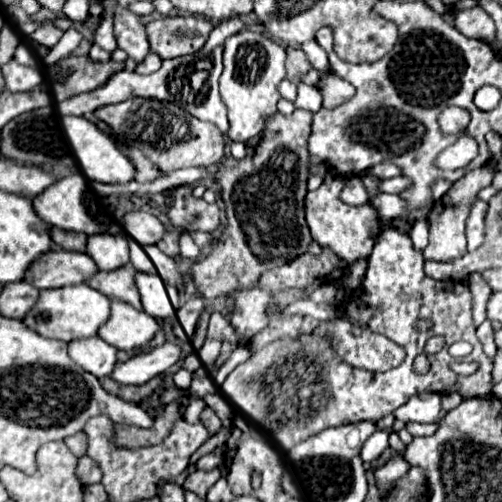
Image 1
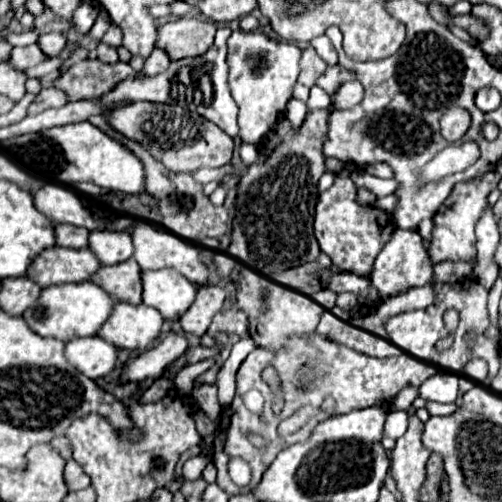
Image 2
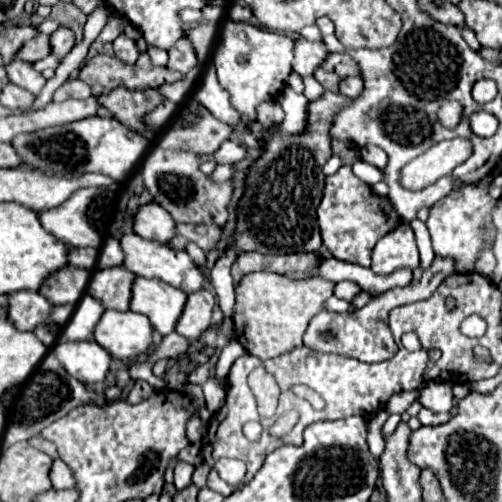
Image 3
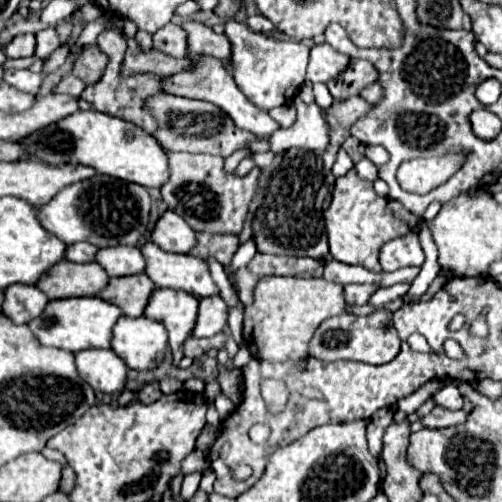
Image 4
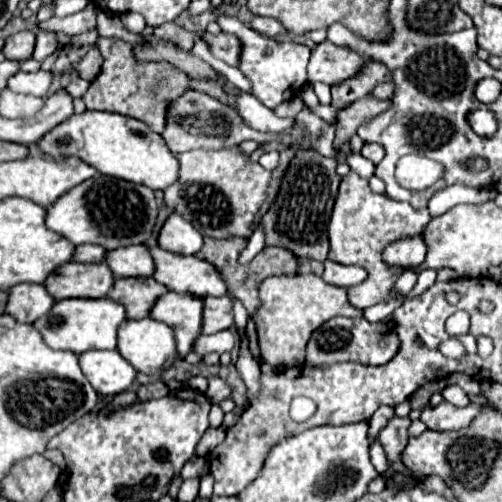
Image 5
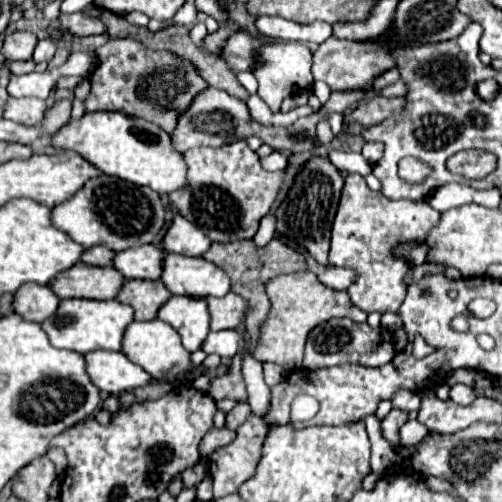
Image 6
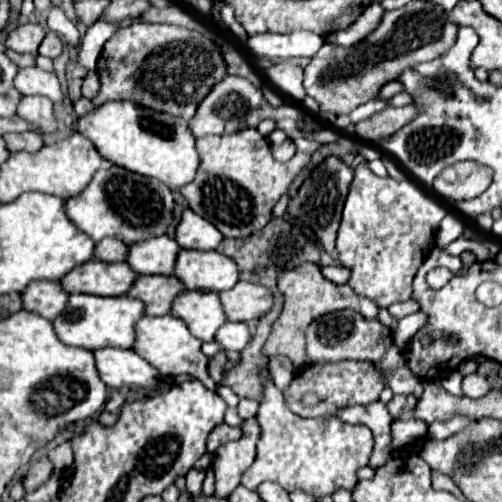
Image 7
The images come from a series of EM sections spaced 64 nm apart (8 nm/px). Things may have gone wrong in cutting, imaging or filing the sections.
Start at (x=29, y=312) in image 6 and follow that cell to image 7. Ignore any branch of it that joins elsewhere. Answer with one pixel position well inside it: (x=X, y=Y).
(x=50, y=298)

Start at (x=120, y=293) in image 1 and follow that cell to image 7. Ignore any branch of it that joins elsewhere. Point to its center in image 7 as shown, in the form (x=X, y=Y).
(x=159, y=292)

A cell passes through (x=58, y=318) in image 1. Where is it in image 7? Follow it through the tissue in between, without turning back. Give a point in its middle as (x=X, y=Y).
(x=93, y=323)

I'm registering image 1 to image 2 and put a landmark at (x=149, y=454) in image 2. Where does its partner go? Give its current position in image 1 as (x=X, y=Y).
(x=161, y=450)

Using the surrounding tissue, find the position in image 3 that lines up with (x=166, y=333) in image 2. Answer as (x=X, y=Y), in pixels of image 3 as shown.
(x=152, y=337)

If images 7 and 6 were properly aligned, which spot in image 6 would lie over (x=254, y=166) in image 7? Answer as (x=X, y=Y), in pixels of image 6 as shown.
(x=248, y=175)

